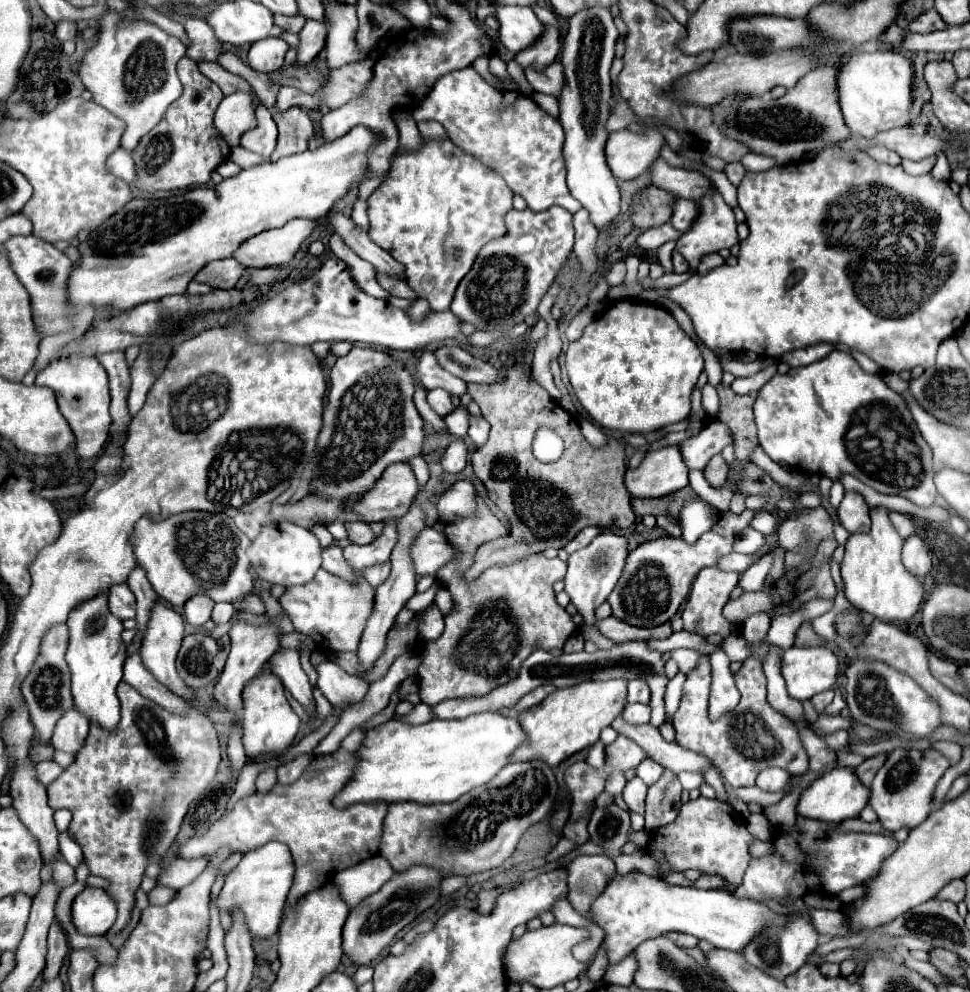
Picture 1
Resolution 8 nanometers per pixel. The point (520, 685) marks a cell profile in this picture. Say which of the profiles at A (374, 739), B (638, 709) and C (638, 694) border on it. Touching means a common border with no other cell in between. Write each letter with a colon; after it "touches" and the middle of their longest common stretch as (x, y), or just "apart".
A: touches (468, 715)
B: touches (650, 712)
C: touches (646, 684)

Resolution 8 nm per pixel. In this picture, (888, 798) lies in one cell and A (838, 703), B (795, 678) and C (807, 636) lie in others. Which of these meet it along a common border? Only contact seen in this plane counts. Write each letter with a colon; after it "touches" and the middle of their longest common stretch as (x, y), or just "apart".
A: apart
B: apart
C: apart

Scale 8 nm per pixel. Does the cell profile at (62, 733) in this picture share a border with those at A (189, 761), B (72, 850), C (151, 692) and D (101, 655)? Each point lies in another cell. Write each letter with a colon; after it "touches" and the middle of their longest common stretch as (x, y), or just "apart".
A: touches (84, 739)
B: apart
C: apart
D: touches (82, 712)

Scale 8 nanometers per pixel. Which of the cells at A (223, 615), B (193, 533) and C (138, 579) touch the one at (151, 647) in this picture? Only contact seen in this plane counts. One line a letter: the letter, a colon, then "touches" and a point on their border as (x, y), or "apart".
A: apart
B: touches (167, 604)
C: touches (146, 623)

